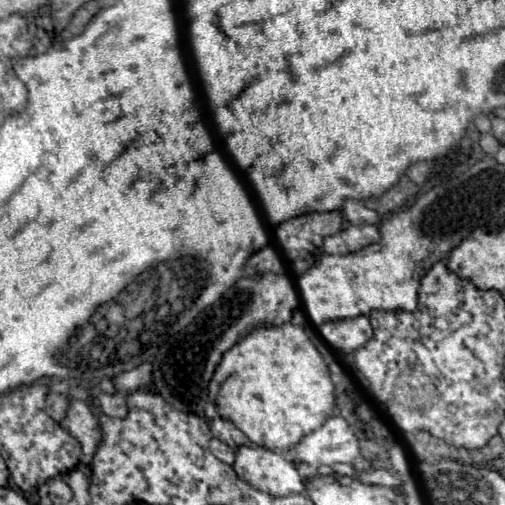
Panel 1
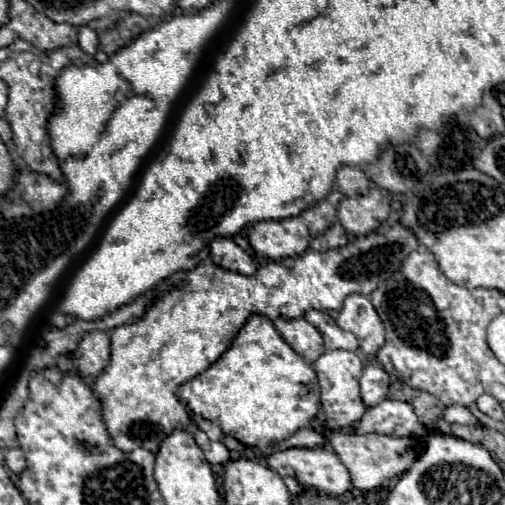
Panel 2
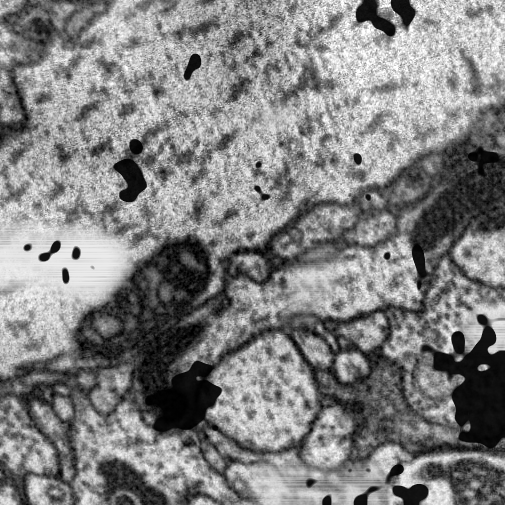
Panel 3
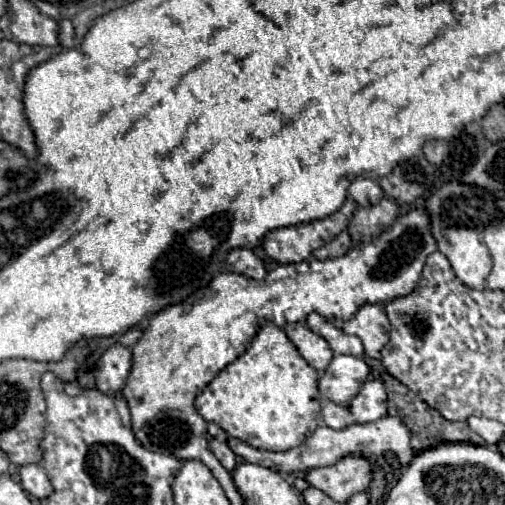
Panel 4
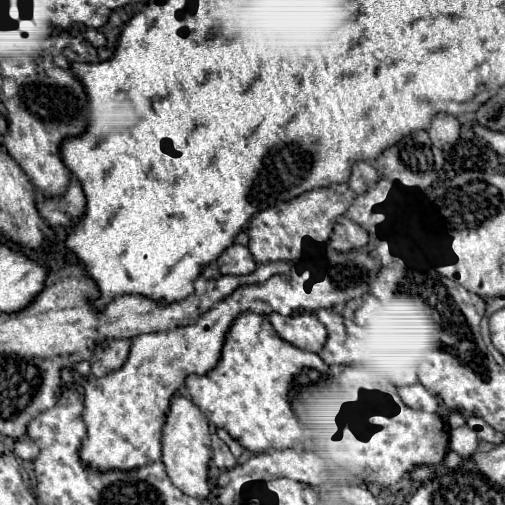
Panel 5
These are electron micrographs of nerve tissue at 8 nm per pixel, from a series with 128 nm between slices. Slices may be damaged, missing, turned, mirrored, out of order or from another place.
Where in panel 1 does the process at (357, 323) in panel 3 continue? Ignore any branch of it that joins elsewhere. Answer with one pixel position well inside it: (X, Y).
(348, 336)

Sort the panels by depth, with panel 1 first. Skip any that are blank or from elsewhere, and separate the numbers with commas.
1, 3, 4, 2, 5

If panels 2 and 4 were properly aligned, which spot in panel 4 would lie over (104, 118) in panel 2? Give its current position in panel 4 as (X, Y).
(86, 107)

